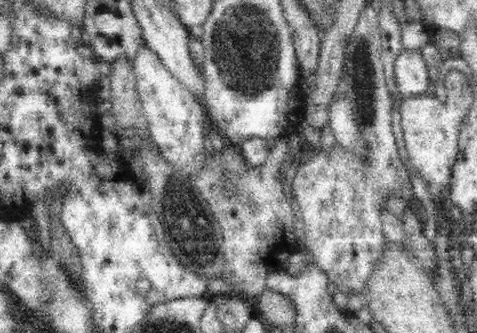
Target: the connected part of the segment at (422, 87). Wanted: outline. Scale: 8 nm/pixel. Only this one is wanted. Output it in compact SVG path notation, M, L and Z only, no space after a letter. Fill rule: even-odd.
M400 49L392 67L393 84L400 101L408 101L428 91L426 64L420 59L419 50Z

